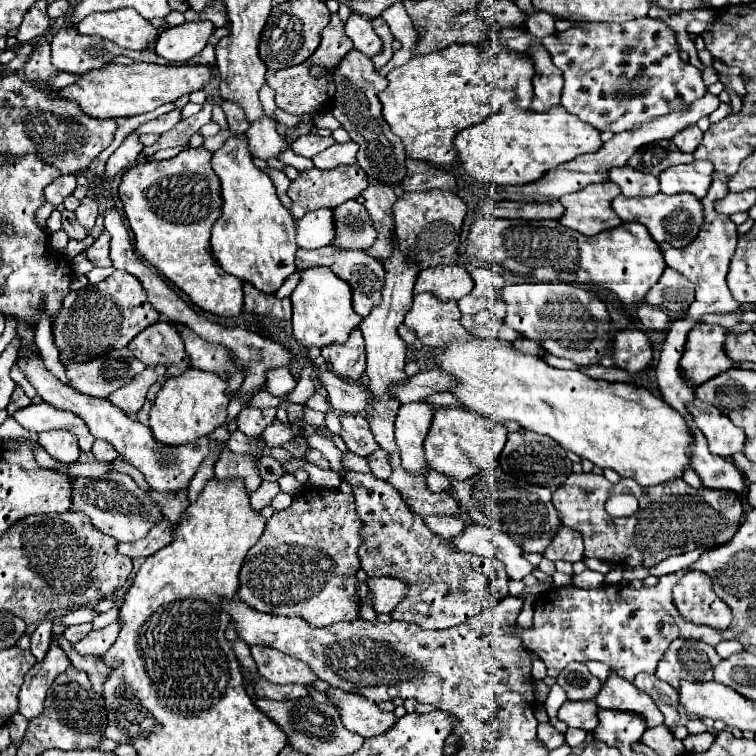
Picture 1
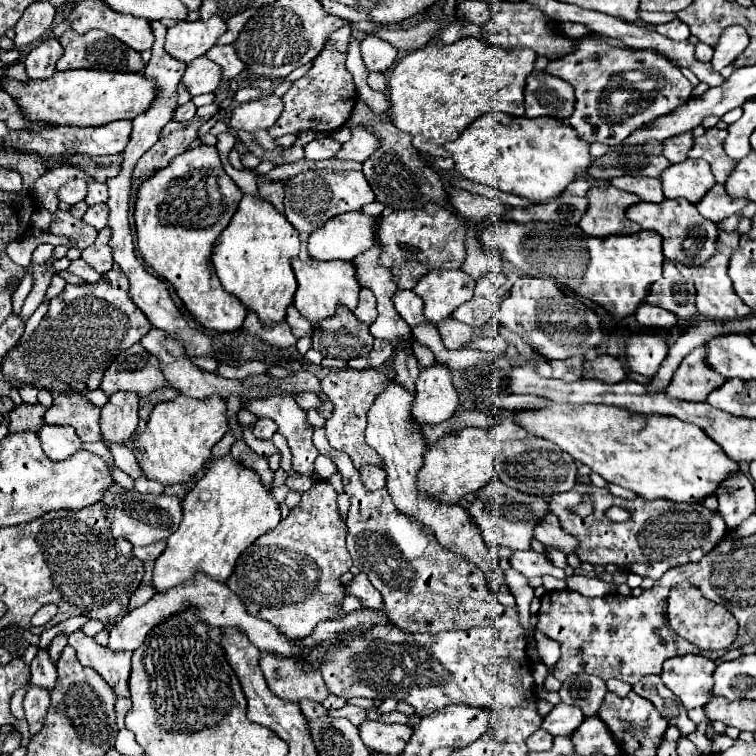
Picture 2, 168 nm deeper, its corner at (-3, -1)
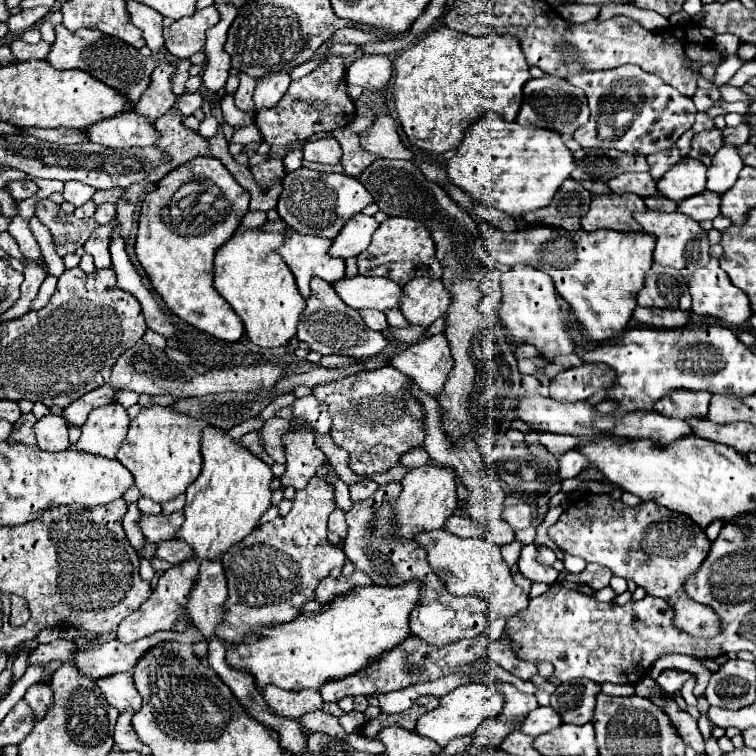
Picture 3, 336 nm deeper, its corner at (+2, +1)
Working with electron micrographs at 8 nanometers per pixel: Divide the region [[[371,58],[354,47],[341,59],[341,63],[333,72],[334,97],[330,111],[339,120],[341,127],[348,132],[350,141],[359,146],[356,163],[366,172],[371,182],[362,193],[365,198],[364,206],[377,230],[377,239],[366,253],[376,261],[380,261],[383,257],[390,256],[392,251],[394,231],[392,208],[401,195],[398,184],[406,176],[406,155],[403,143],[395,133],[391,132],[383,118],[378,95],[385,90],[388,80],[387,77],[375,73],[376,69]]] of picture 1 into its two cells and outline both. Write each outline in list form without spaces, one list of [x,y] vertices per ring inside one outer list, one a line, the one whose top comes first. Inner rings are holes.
[[[354,47],[341,59],[333,72],[334,97],[330,111],[348,132],[350,141],[359,146],[356,163],[366,172],[369,182],[379,181],[398,187],[406,176],[405,150],[399,137],[391,132],[383,118],[378,95],[385,90],[388,80],[375,73],[371,58]]]
[[[376,181],[369,183],[362,195],[365,198],[364,206],[377,230],[377,239],[366,253],[376,261],[380,261],[383,257],[390,256],[392,251],[394,231],[392,208],[400,198],[401,190],[391,184]]]

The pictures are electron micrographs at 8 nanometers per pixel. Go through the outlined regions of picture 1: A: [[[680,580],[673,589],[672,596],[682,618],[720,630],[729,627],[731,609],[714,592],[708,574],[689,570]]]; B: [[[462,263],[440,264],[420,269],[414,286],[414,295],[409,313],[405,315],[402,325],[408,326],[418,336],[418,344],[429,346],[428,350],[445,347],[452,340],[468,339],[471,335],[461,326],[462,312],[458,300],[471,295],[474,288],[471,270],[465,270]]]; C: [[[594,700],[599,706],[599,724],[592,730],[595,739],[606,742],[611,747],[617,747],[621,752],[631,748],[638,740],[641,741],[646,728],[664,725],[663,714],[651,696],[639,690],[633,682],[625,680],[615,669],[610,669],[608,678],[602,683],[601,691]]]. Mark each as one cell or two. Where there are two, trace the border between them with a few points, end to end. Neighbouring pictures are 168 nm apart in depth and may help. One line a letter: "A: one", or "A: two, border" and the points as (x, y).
A: one
B: two, border (414, 293), (430, 291), (441, 299), (457, 301)
C: two, border (599, 709), (609, 708), (637, 711), (645, 720), (646, 727)

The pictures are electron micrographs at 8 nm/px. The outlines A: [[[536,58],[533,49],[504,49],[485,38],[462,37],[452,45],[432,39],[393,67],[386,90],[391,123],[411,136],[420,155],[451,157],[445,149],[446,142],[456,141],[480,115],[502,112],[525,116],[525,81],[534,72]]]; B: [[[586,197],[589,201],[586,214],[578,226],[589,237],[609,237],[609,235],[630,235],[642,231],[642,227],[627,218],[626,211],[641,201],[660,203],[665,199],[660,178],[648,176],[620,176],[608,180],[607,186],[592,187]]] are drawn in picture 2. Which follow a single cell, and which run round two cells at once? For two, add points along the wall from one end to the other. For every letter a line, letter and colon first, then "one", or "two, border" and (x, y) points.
A: one
B: two, border (608, 185), (612, 184), (622, 190), (632, 192), (641, 200)

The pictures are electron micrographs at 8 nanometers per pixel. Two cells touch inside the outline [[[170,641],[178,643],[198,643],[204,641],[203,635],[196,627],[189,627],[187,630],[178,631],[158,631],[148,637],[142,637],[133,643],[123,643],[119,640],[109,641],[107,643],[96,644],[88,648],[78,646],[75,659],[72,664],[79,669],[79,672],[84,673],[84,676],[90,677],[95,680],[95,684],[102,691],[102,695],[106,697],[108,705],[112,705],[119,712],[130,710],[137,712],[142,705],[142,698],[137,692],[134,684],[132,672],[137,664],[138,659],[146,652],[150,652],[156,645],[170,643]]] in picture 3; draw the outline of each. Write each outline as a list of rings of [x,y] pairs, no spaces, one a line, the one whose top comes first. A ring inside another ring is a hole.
[[[189,627],[187,630],[178,631],[158,631],[157,633],[151,634],[148,637],[142,637],[133,643],[123,643],[119,640],[109,641],[107,643],[96,644],[88,648],[83,646],[78,646],[75,659],[73,659],[72,664],[79,669],[79,672],[84,673],[84,676],[90,677],[91,680],[98,680],[105,676],[114,676],[114,673],[122,672],[133,672],[135,664],[137,664],[138,659],[146,652],[150,652],[152,648],[156,645],[162,645],[170,643],[170,641],[178,643],[198,643],[204,641],[203,635],[196,627]]]
[[[132,672],[114,673],[114,676],[101,677],[95,684],[106,697],[108,705],[119,712],[130,710],[137,712],[142,705],[142,698],[137,692]]]

